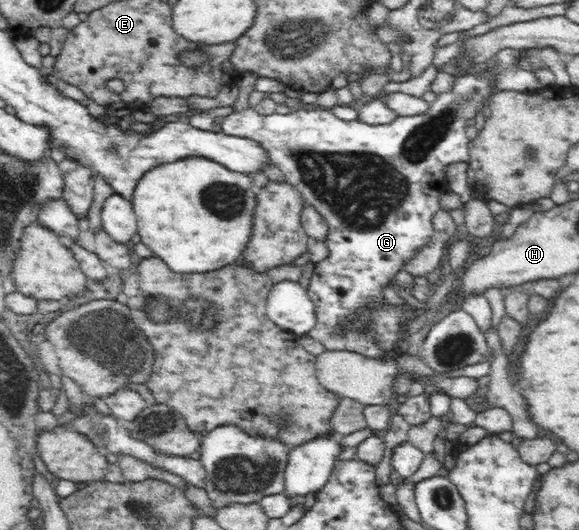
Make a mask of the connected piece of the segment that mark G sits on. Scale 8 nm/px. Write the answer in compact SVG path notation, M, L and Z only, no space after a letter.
M486 68L486 70L481 72L467 72L464 74L454 76L452 80L452 86L444 92L438 92L436 98L428 102L428 110L422 112L422 114L416 114L414 116L396 116L392 122L388 124L372 126L370 123L363 123L355 120L341 120L337 118L330 110L322 108L310 108L310 109L299 109L293 110L289 114L277 114L272 113L269 115L262 115L257 112L257 110L242 110L242 112L233 112L230 115L226 116L226 124L222 125L222 130L230 136L242 136L246 138L251 138L255 142L259 142L269 160L273 162L275 166L280 168L283 172L286 180L302 195L302 201L306 205L312 205L319 213L322 215L322 218L326 220L328 224L328 234L324 238L323 242L328 248L329 255L327 258L324 258L322 262L312 265L308 271L307 276L304 279L304 286L309 292L309 298L313 300L315 305L315 316L317 317L316 326L310 330L308 334L309 337L318 340L322 343L326 350L345 350L350 352L357 352L358 354L363 354L368 358L380 359L383 355L382 347L377 344L377 341L372 341L368 337L358 335L356 331L352 331L352 316L358 316L362 309L368 307L376 307L372 305L372 302L384 302L384 292L383 289L387 285L391 285L392 278L396 273L400 272L408 264L408 262L413 262L416 260L417 254L422 250L422 247L425 247L432 238L434 234L434 225L433 225L433 216L440 210L441 206L439 203L439 196L434 196L434 194L418 194L418 192L428 192L428 190L440 190L442 182L444 182L444 176L446 176L446 167L449 164L456 162L468 162L468 137L464 136L464 128L466 128L466 122L469 119L474 118L480 109L484 107L484 102L488 102L489 98L497 93L497 86L495 86L495 70L493 68Z

